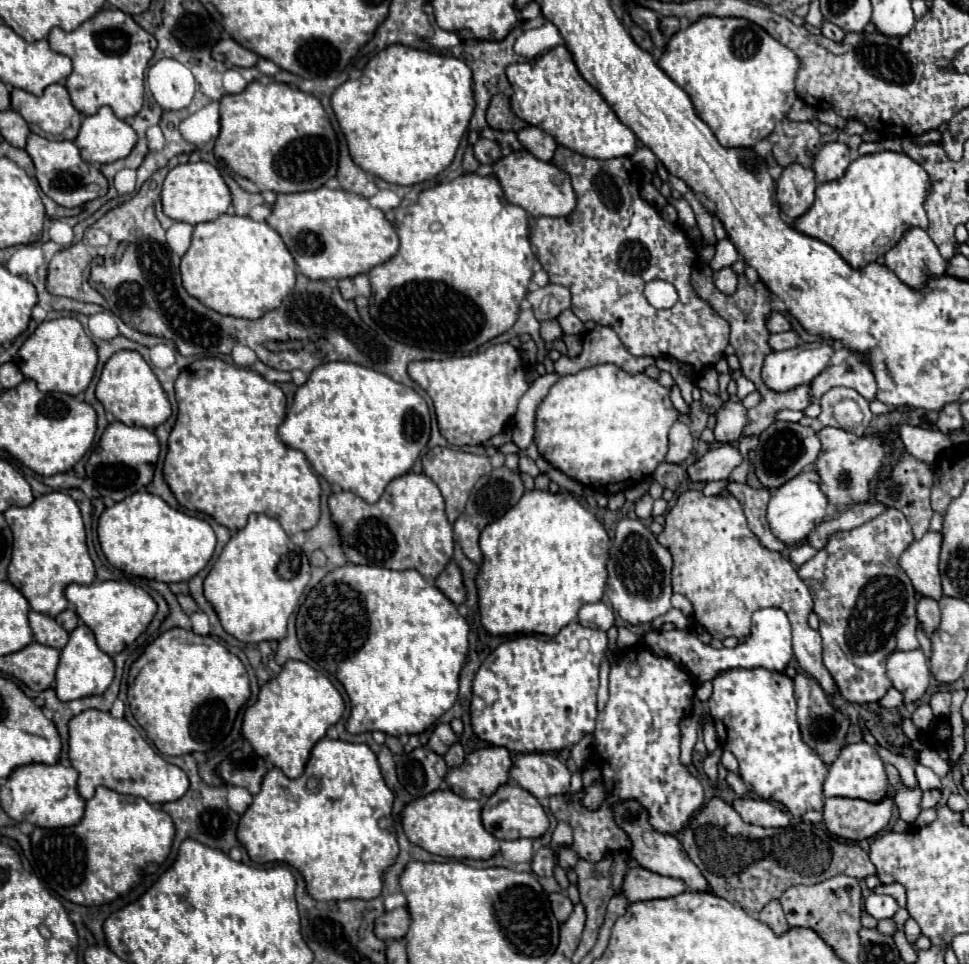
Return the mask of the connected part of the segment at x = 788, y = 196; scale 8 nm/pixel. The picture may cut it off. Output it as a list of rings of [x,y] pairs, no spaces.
[[[800,163],[788,165],[776,181],[776,203],[780,211],[790,219],[804,215],[814,203],[816,181],[812,169],[804,169]]]

